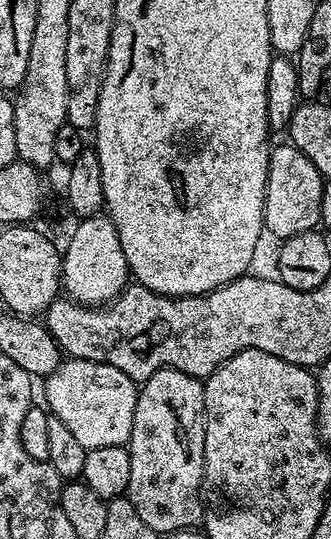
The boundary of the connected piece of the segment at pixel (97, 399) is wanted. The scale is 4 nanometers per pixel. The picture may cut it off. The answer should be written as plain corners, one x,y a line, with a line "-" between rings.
64,359
59,367
44,379
48,411
59,418
67,430
86,450
102,446
128,445
134,425
135,402
139,391
132,380
115,366
87,359

